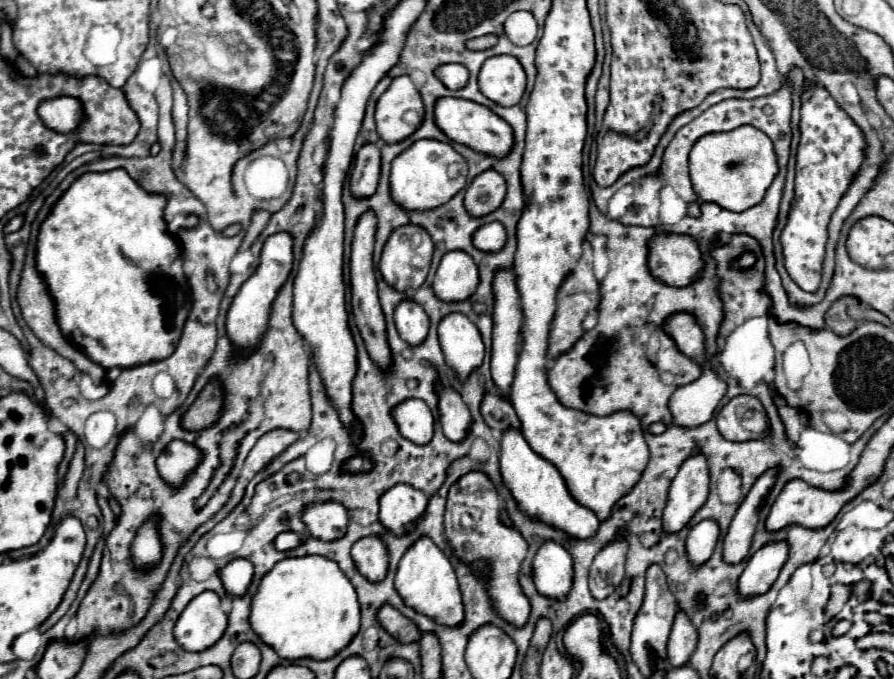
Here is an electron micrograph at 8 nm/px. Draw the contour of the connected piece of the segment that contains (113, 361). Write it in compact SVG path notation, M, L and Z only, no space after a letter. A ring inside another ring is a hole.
M123 169L85 173L67 189L39 229L37 269L43 273L43 279L55 299L59 327L75 347L105 369L133 369L167 359L175 351L175 337L169 329L169 311L177 307L177 295L169 295L169 299L165 299L153 283L153 269L181 265L179 245L169 237L163 219L165 205L165 197L149 197L149 193L143 191ZM77 237L83 241L83 247L77 247Z

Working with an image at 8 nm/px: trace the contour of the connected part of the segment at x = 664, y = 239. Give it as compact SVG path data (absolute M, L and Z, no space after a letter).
M657 235L649 245L649 269L655 279L685 287L703 267L697 243L687 235Z

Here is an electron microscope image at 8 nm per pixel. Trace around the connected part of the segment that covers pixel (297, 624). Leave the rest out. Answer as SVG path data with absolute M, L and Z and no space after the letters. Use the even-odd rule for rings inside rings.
M321 555L287 557L261 579L251 603L249 625L281 659L331 659L359 633L361 605L355 587L335 561Z

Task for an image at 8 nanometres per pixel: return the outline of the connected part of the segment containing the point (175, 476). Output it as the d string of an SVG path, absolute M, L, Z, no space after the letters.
M173 441L157 459L157 469L165 483L173 483L173 487L183 487L189 479L189 473L197 469L203 461L203 451L185 441Z

